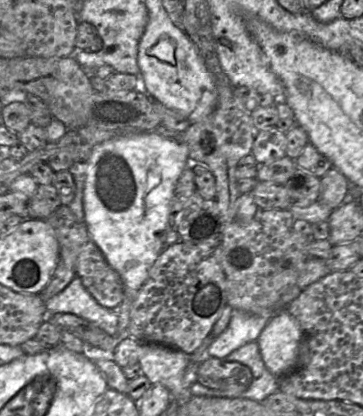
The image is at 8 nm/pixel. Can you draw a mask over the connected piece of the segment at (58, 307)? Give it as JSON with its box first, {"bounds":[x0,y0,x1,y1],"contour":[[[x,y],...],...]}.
{"bounds":[45,277,117,336],"contour":[[[75,277],[61,292],[45,301],[45,304],[50,313],[74,314],[103,329],[110,336],[117,333],[117,311],[98,304],[84,288],[79,277]]]}

